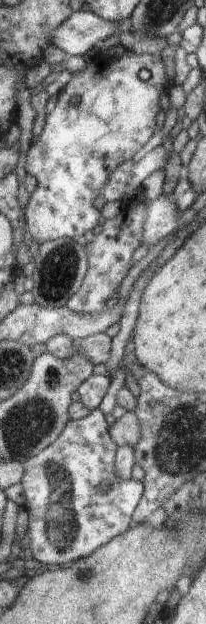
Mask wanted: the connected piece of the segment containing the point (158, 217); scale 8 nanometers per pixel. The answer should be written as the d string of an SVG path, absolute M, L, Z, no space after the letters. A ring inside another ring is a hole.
M164 195L154 200L145 200L145 223L143 223L143 245L152 247L169 233L178 230L179 207L172 195Z

